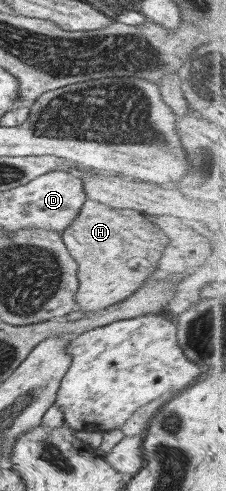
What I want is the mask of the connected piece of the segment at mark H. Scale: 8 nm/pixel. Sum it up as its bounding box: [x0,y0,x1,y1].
[61,200,168,313]

